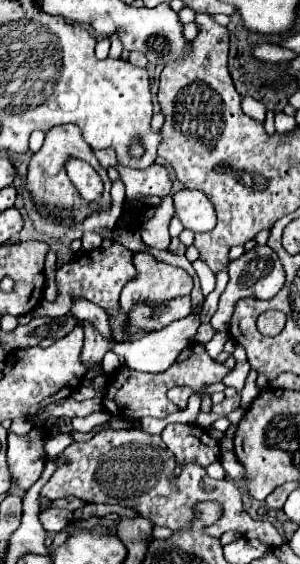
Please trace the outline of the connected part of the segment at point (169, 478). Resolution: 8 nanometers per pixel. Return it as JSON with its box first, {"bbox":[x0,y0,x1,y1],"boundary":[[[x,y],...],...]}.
{"bbox":[42,428,282,548],"boundary":[[[140,428],[128,430],[102,430],[88,442],[74,442],[68,446],[62,456],[68,460],[66,466],[58,468],[54,476],[44,484],[42,496],[56,500],[68,494],[94,504],[120,504],[132,508],[138,516],[152,520],[158,526],[178,530],[190,526],[194,516],[194,502],[218,500],[224,506],[222,518],[210,526],[206,532],[214,538],[220,538],[224,532],[234,530],[242,538],[256,538],[268,548],[282,544],[282,536],[268,520],[254,520],[244,512],[240,500],[240,488],[230,480],[212,480],[200,464],[184,464],[178,478],[172,476],[176,468],[176,458],[164,446],[162,438],[156,434],[142,432]]]}

